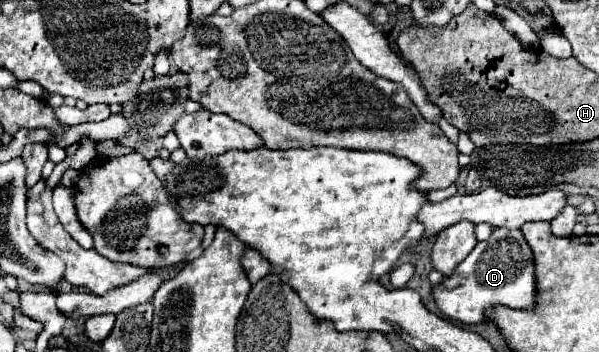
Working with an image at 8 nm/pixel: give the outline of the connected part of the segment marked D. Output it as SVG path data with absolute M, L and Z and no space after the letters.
M494 228L492 236L484 242L478 242L476 248L466 256L462 264L458 264L458 268L454 268L450 276L446 276L438 286L432 286L432 296L436 306L450 320L460 320L464 324L486 322L484 312L498 304L532 310L536 300L534 262L522 230Z

